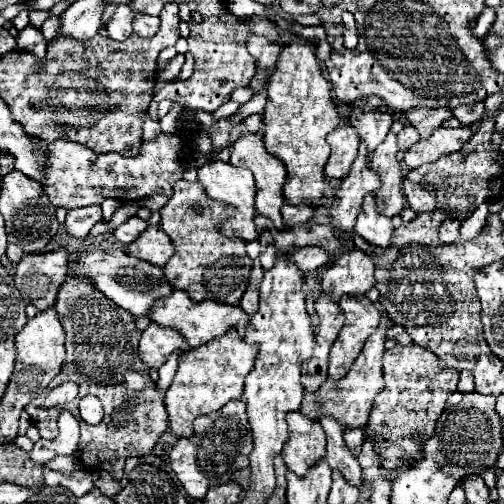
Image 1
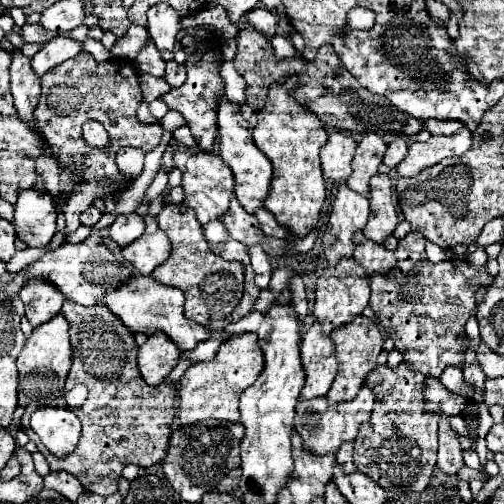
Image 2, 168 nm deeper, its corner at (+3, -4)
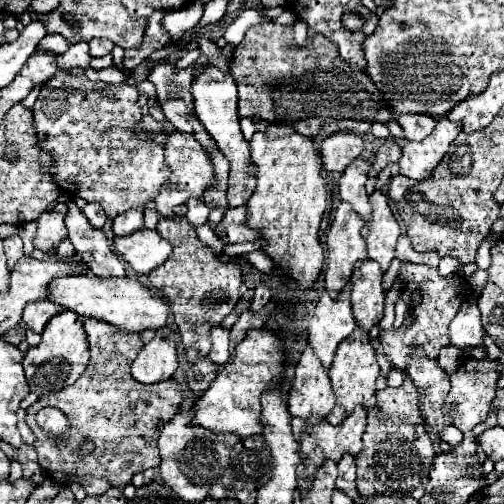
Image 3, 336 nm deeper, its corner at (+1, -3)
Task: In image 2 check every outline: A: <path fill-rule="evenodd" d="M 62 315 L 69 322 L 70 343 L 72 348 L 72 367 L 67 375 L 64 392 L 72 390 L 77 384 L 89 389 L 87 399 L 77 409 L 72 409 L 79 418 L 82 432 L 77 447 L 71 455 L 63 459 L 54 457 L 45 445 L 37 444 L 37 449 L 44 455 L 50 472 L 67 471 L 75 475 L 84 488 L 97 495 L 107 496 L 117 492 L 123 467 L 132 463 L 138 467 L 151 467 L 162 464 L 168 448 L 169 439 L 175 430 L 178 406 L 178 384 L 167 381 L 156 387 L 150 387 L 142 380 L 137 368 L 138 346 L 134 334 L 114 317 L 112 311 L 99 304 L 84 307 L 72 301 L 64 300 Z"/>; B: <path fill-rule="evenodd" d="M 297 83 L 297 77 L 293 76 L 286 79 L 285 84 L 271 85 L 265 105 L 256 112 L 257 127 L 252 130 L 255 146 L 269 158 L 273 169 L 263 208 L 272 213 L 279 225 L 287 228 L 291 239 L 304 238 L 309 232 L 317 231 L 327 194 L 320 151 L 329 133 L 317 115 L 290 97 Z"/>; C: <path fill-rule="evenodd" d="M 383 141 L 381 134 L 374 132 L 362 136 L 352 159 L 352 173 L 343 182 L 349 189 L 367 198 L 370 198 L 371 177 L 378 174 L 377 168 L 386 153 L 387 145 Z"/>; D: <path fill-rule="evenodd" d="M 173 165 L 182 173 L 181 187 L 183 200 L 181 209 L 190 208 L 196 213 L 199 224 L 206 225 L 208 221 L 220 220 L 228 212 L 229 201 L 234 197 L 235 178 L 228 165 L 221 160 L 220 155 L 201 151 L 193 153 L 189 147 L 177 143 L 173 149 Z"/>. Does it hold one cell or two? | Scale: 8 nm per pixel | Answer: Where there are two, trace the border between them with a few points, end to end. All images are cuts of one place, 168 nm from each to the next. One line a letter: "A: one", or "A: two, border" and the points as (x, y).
A: one
B: one
C: one
D: one

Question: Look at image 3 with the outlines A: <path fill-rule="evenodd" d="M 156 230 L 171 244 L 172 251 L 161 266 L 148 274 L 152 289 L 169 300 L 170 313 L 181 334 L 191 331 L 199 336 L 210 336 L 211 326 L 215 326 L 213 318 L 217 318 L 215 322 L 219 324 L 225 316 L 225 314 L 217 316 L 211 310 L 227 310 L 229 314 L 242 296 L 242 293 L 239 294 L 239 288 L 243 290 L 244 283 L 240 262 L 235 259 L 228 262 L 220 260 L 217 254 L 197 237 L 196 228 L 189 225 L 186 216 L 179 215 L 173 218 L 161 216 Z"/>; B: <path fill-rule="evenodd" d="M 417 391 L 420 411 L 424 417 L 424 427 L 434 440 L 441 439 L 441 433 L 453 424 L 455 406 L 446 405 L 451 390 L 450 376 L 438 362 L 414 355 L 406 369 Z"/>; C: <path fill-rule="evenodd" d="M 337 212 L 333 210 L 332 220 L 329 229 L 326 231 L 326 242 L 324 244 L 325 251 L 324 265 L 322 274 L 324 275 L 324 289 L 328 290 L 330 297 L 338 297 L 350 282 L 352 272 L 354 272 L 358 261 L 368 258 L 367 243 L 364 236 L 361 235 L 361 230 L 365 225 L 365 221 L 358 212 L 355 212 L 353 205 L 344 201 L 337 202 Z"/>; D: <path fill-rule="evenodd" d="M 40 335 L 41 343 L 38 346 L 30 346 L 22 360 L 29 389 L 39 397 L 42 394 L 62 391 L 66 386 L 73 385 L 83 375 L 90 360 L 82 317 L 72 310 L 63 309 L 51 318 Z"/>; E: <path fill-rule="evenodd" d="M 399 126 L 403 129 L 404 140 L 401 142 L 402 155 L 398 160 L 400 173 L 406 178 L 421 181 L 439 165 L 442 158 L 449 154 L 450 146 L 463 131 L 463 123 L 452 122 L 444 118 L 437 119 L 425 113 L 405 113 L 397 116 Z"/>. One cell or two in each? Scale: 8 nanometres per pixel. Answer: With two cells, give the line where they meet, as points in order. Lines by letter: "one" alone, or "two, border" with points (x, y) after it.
A: one
B: one
C: one
D: one
E: two, border (438, 119), (433, 131), (422, 139), (404, 140)

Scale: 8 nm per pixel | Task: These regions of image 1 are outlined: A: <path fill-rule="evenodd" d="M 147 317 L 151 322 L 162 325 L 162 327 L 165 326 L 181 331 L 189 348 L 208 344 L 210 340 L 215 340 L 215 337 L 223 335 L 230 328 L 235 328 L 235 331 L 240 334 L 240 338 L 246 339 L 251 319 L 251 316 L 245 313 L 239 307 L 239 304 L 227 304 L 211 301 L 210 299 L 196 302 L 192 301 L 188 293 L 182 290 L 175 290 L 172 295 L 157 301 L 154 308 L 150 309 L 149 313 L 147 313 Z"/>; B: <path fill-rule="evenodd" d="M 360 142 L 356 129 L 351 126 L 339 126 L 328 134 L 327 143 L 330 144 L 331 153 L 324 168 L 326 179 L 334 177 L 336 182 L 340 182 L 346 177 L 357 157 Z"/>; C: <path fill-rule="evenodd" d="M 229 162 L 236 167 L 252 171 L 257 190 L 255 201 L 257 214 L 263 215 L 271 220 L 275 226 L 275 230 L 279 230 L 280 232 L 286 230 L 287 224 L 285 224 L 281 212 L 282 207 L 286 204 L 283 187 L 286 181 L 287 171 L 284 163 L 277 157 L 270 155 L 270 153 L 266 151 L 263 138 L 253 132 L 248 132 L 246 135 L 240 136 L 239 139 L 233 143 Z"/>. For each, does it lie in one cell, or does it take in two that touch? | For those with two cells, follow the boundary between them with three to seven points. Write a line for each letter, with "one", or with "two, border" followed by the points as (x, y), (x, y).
A: one
B: one
C: one

